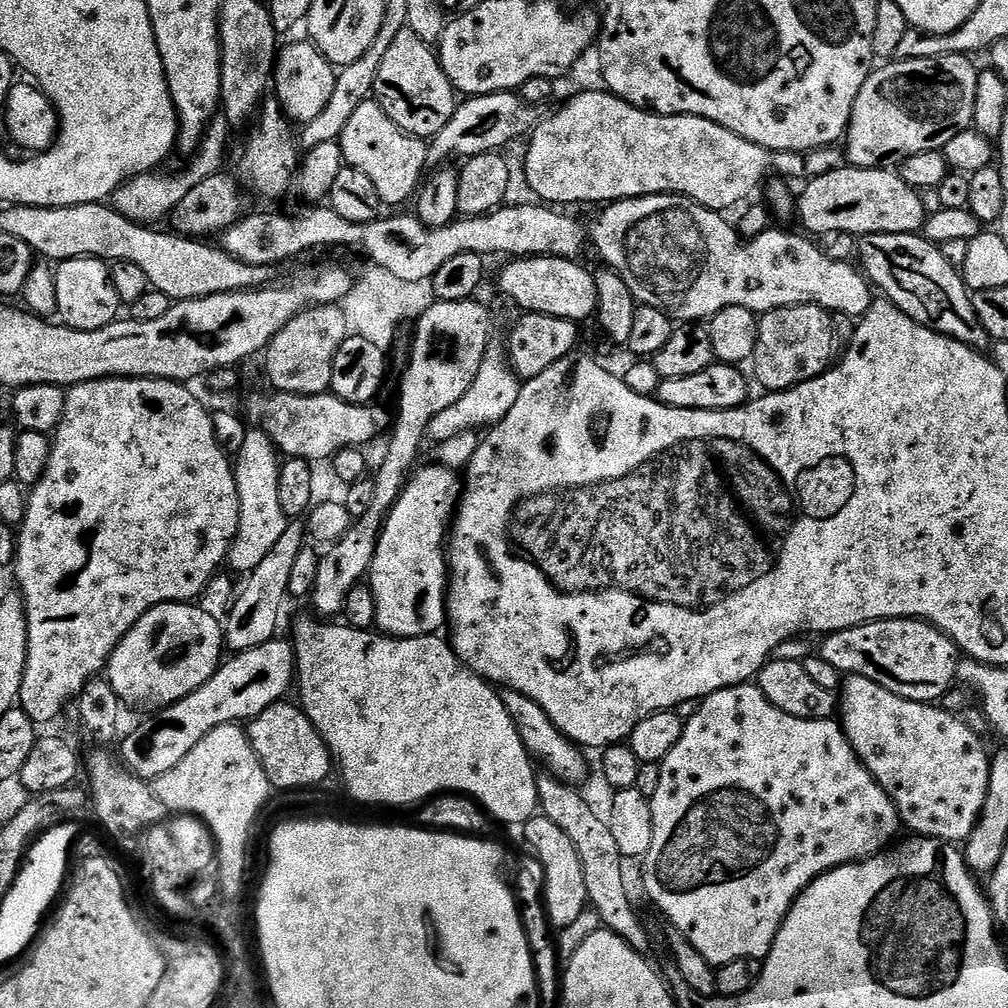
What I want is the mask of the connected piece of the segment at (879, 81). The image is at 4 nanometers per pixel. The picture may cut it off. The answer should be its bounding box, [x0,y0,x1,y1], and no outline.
[846,55,980,168]

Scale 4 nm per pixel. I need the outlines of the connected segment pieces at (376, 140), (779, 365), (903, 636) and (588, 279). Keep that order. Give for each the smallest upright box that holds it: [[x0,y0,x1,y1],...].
[[338,98,428,205],[758,304,838,389],[818,620,962,704],[500,256,600,322]]

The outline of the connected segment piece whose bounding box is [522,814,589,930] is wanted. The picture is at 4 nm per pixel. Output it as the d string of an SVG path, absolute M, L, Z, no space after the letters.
M542 814L530 817L522 825L522 832L525 842L536 851L540 868L544 871L542 904L546 909L547 923L556 930L570 926L570 922L578 919L578 914L589 907L586 882L582 879L582 862L578 862L578 850L574 850L574 842L570 842L570 838L566 838L566 834Z

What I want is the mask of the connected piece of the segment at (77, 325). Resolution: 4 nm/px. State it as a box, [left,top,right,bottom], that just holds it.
[54,256,122,332]

